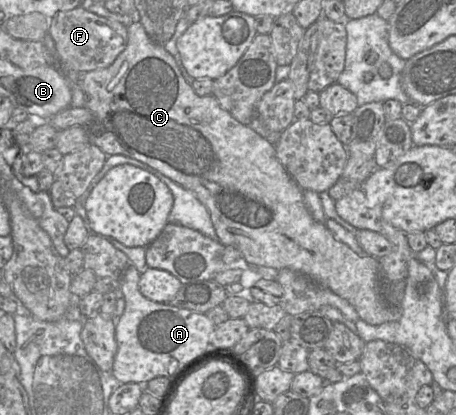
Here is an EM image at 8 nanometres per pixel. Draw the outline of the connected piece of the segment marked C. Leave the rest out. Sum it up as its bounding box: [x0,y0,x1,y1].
[77,21,400,325]

